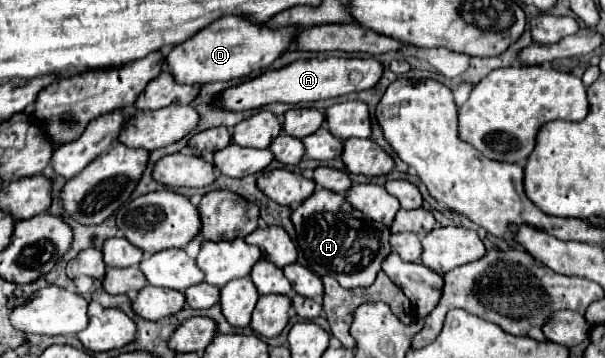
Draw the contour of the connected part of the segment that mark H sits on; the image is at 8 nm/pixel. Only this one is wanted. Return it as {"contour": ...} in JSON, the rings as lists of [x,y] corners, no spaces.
{"contour":[[[326,189],[314,191],[292,211],[290,219],[296,229],[298,247],[304,253],[308,267],[320,277],[334,277],[346,289],[370,287],[380,271],[382,259],[386,259],[386,255],[392,251],[388,243],[390,229],[382,223],[366,219],[366,215],[360,211],[354,211],[354,207],[350,207],[340,193]]]}

